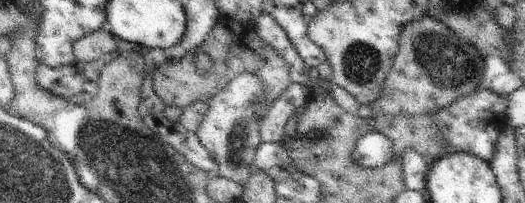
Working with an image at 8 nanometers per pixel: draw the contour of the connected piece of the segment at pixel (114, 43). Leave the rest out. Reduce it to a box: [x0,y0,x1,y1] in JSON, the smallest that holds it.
[74,27,119,63]

